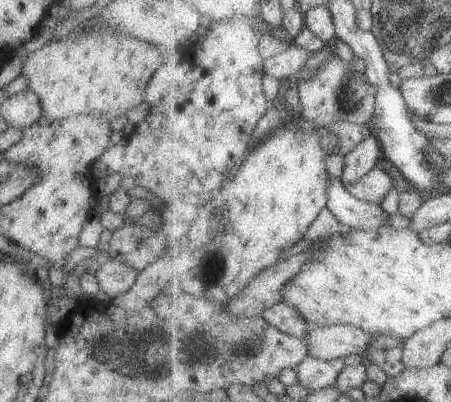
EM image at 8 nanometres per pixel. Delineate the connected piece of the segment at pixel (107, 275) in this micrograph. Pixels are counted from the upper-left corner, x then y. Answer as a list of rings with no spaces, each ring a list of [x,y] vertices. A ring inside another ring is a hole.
[[[110,260],[99,265],[95,276],[100,289],[114,298],[122,293],[126,293],[138,277],[139,271],[127,263]]]

